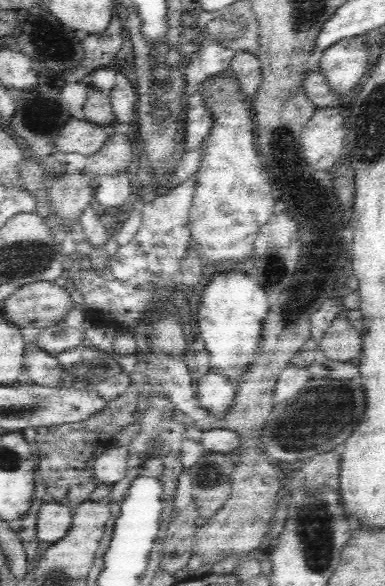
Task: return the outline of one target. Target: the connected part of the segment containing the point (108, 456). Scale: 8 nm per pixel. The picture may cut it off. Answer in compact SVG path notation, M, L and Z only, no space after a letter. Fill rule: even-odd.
M110 445L101 450L93 461L92 473L97 485L112 485L125 476L128 463L127 445Z

